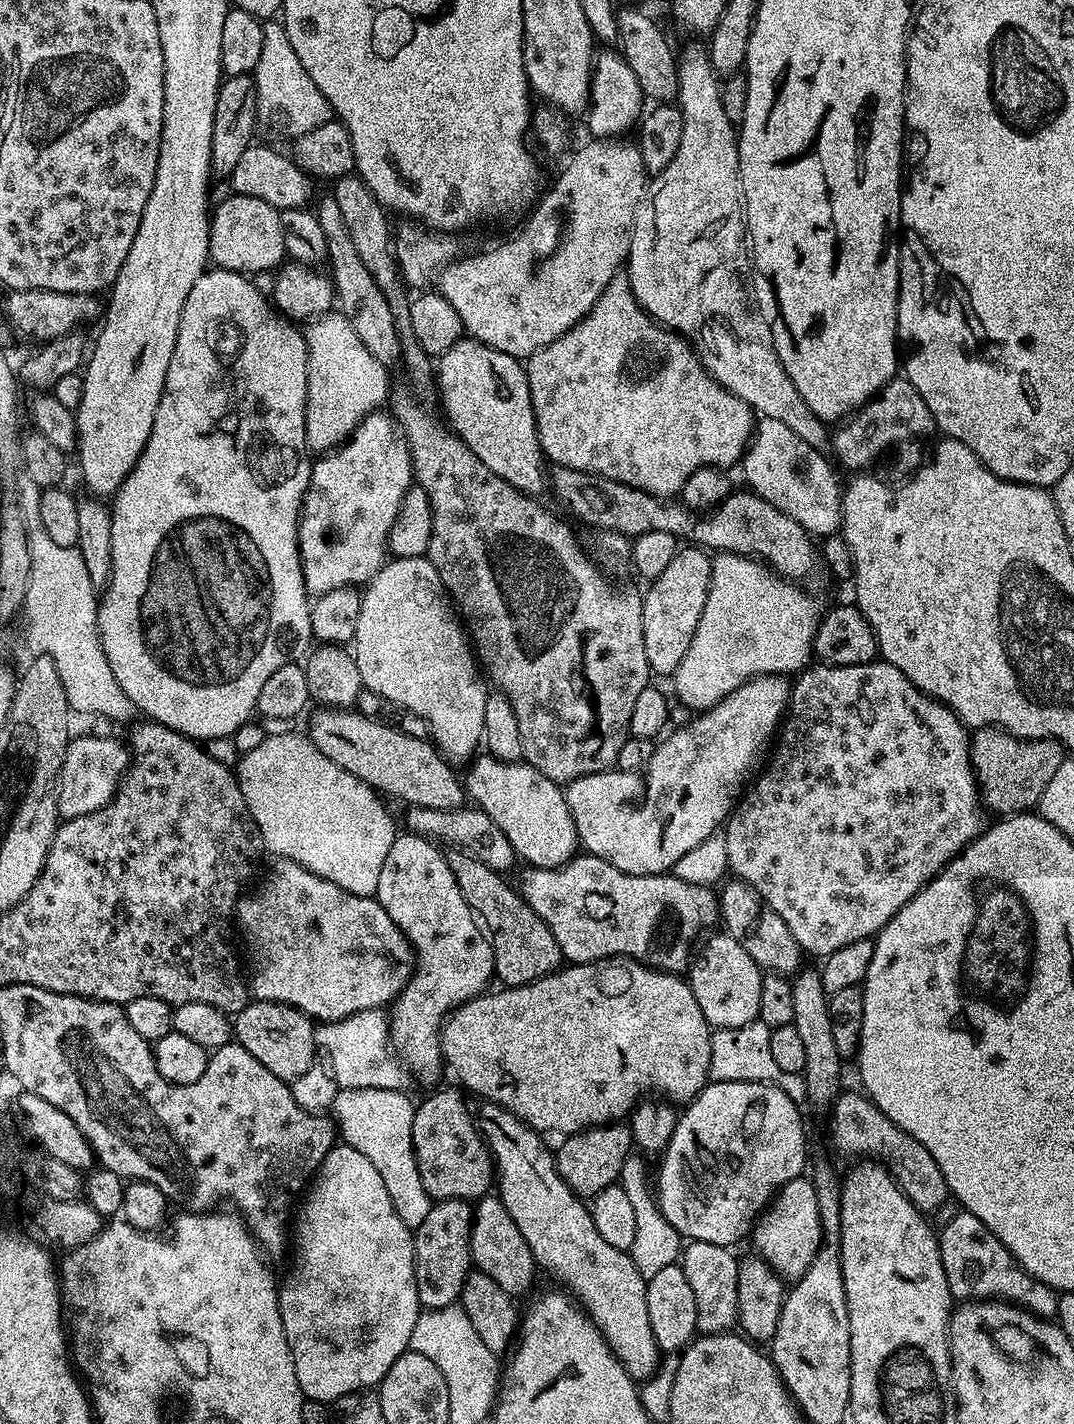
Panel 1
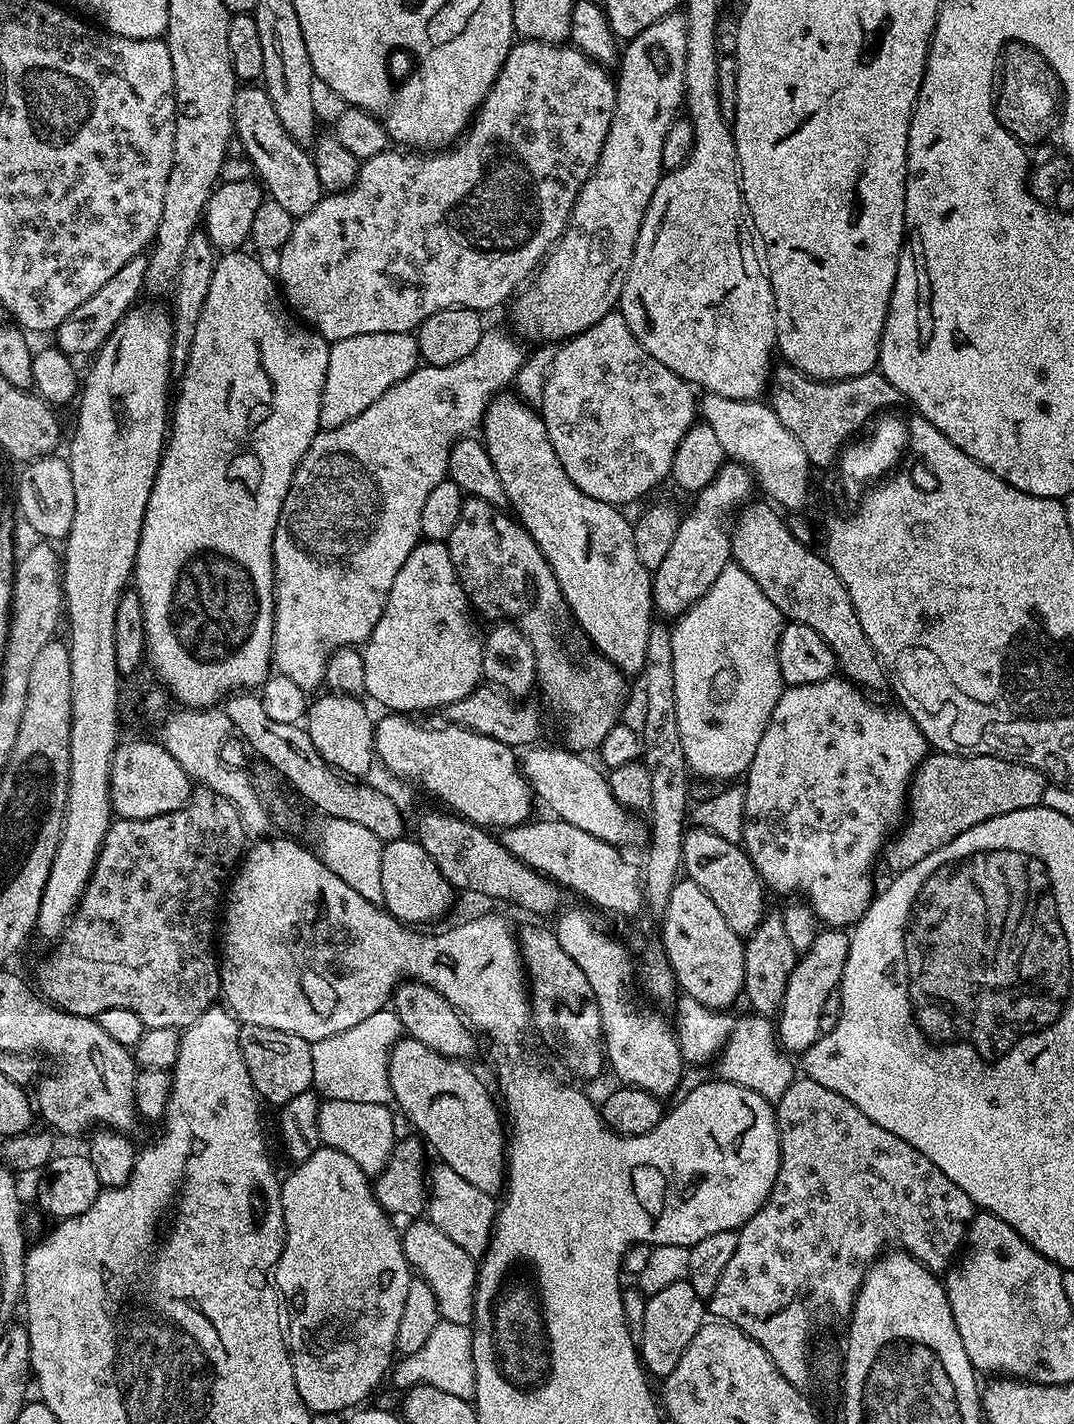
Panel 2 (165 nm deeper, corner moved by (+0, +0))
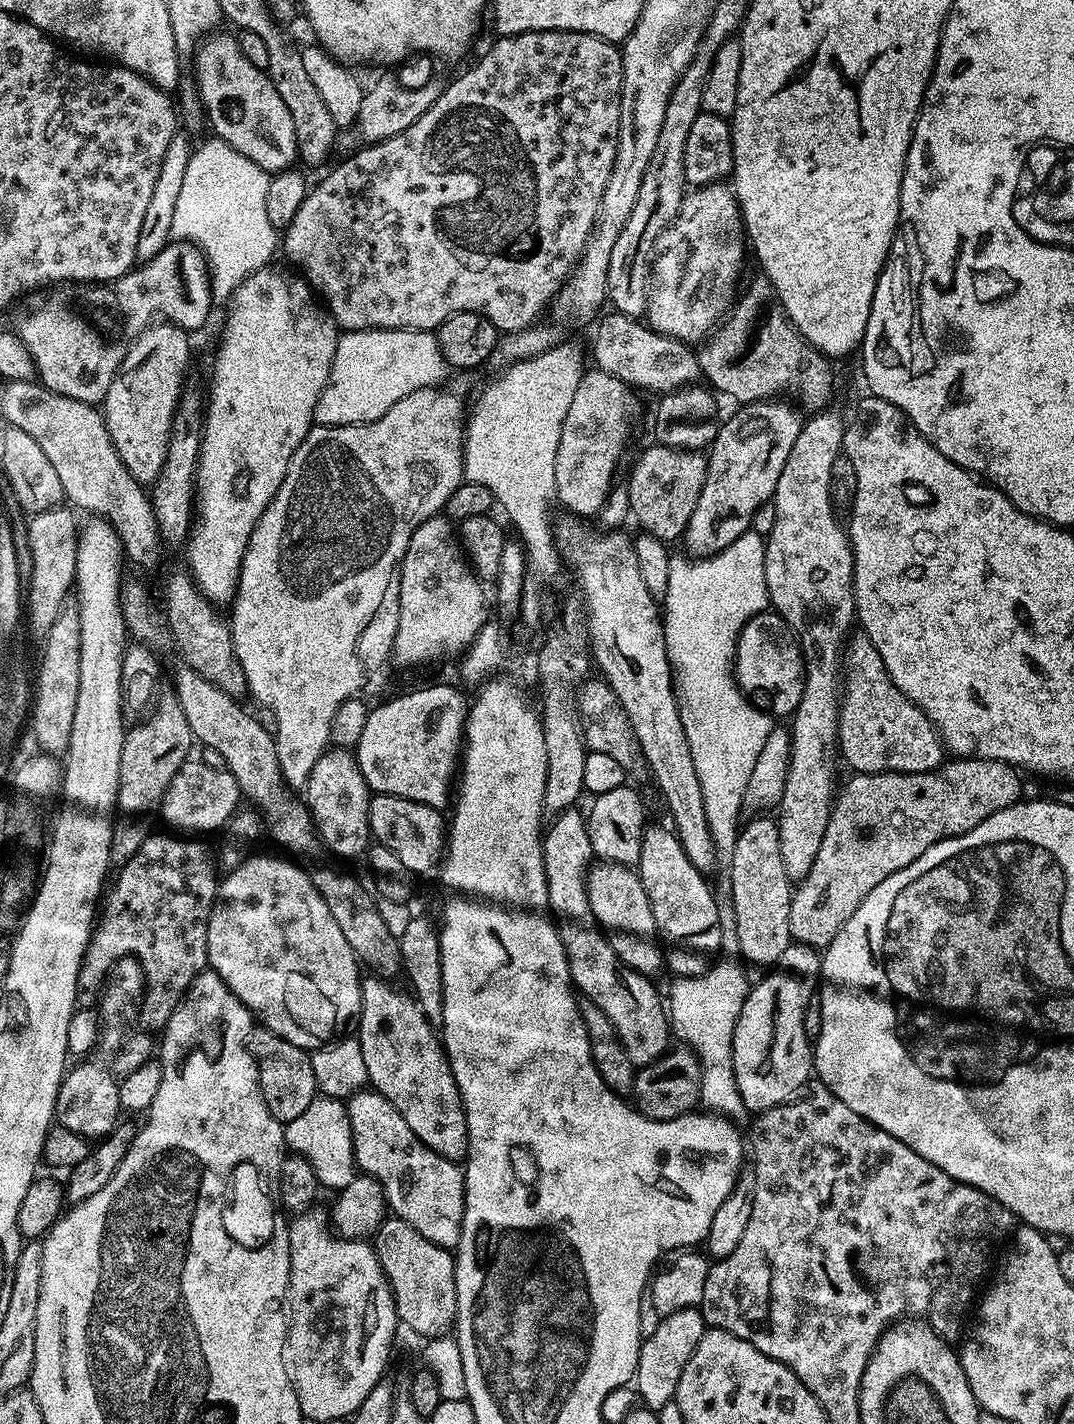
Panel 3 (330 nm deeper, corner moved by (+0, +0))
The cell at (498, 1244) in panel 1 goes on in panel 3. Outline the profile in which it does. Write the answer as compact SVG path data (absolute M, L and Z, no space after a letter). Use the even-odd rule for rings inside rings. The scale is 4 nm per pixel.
M361 1090L347 1097L346 1107L350 1118L350 1130L354 1142L354 1158L357 1169L363 1175L372 1176L382 1186L384 1200L388 1203L391 1215L406 1222L430 1242L449 1250L455 1249L462 1230L464 1213L464 1174L461 1165L455 1160L448 1160L434 1150L430 1150L406 1126L406 1118L394 1110L394 1106L381 1092Z

